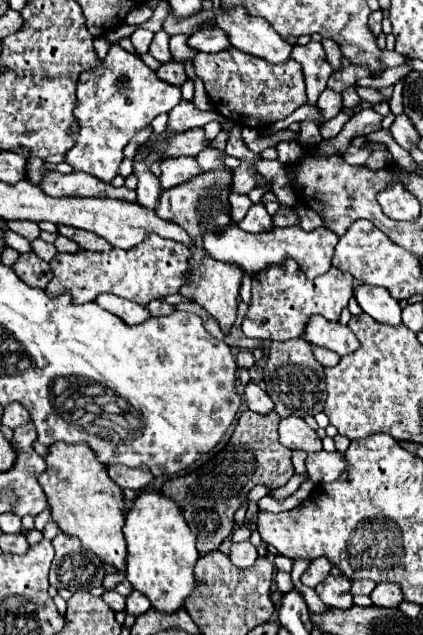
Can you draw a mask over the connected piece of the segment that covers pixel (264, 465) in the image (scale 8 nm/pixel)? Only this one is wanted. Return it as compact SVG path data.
M243 411L235 433L223 451L219 451L201 469L169 479L163 485L161 491L181 505L189 529L197 535L199 555L217 551L219 545L233 533L233 515L255 485L261 483L269 489L277 489L293 477L295 469L291 463L291 449L283 447L277 439L279 421L281 417L275 411L271 415Z

